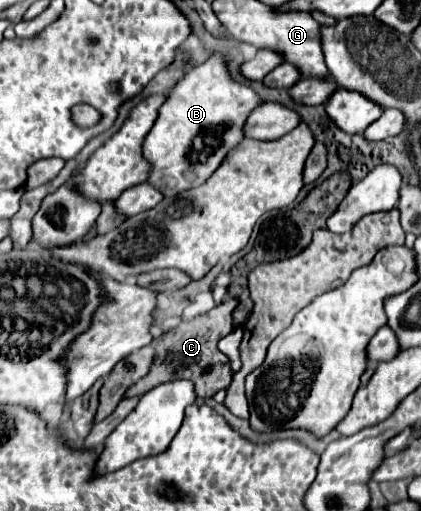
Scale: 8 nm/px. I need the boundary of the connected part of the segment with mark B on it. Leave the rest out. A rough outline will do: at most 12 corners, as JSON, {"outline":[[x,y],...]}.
{"outline":[[223,53],[189,69],[143,155],[165,197],[203,185],[263,103]]}

